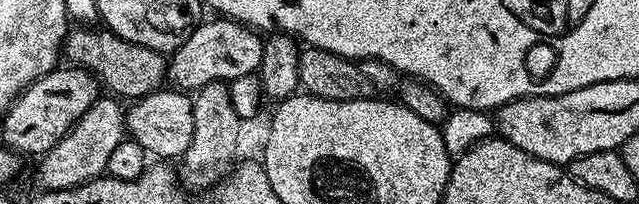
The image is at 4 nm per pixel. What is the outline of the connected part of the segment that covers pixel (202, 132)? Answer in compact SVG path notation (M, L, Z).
M210 83L194 92L193 141L181 157L181 175L188 188L199 187L210 179L218 180L232 170L235 154L239 151L239 126L241 120L237 109L233 109L231 89L227 83Z

